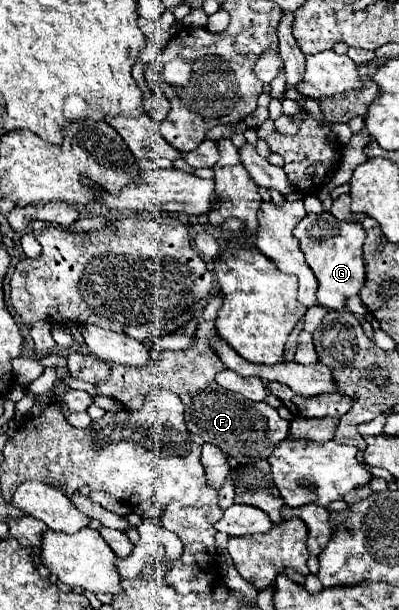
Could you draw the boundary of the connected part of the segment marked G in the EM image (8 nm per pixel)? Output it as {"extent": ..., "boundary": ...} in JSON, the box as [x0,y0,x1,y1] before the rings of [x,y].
{"extent":[294,213,366,309],"boundary":[[[308,213],[296,227],[294,237],[300,241],[300,249],[306,255],[308,267],[314,271],[318,279],[316,299],[322,307],[328,309],[344,309],[346,299],[358,295],[364,287],[366,263],[362,255],[362,245],[366,239],[366,231],[360,223],[338,221],[332,213]]]}

